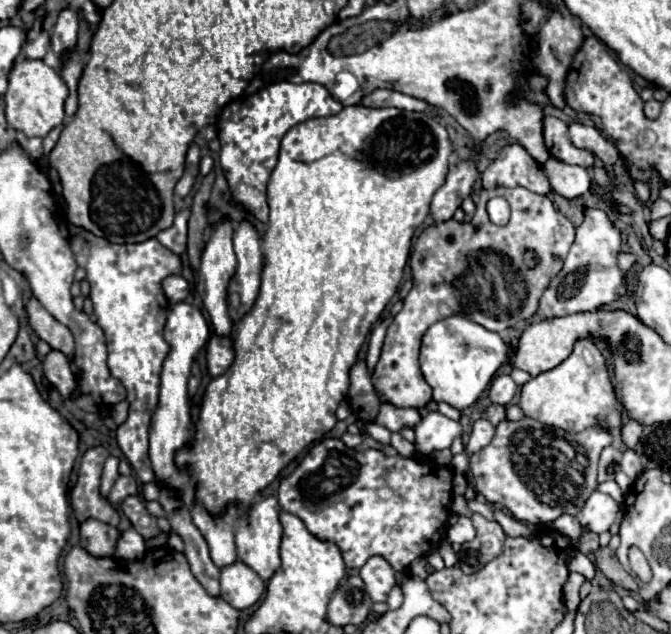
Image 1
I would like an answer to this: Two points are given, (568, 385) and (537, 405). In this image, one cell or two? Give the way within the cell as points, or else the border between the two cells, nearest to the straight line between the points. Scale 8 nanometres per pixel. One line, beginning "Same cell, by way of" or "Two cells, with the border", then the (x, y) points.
Same cell, by way of (538, 401)

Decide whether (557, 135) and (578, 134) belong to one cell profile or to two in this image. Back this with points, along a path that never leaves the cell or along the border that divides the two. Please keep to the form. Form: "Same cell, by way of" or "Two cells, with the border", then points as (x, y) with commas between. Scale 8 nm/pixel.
Two cells, with the border (566, 124), (571, 144), (581, 150), (587, 150), (587, 152), (594, 156)

